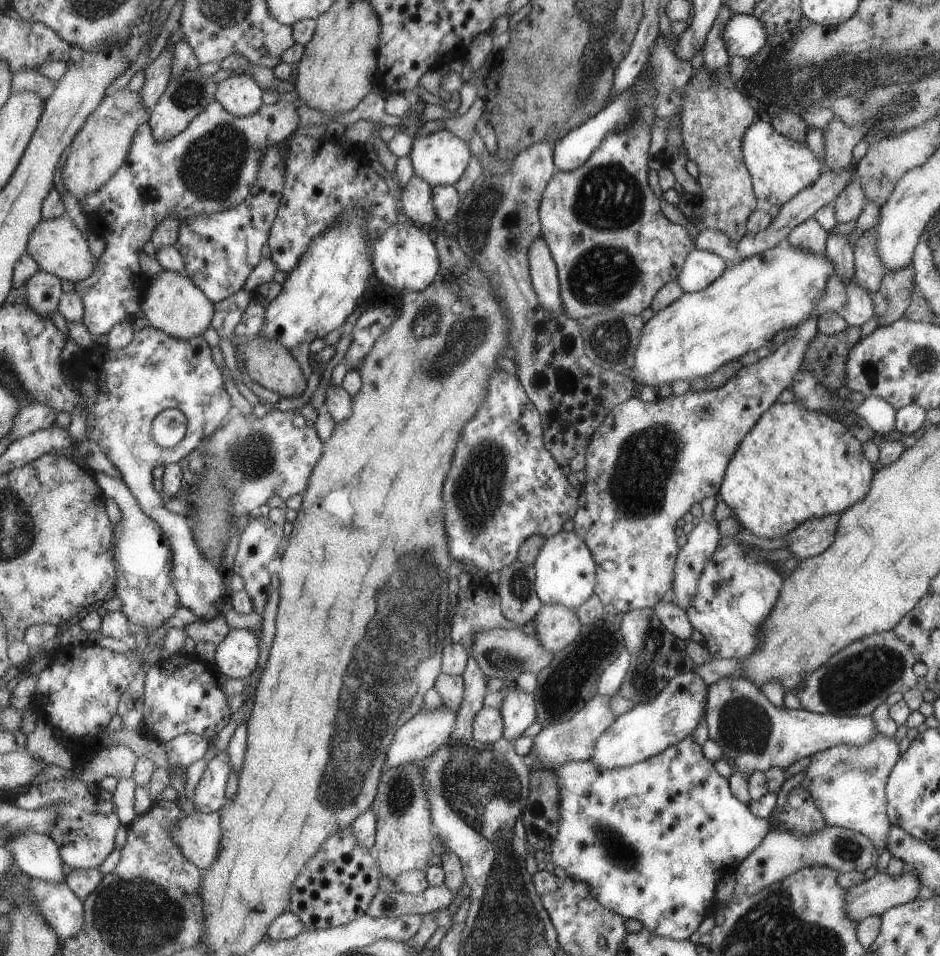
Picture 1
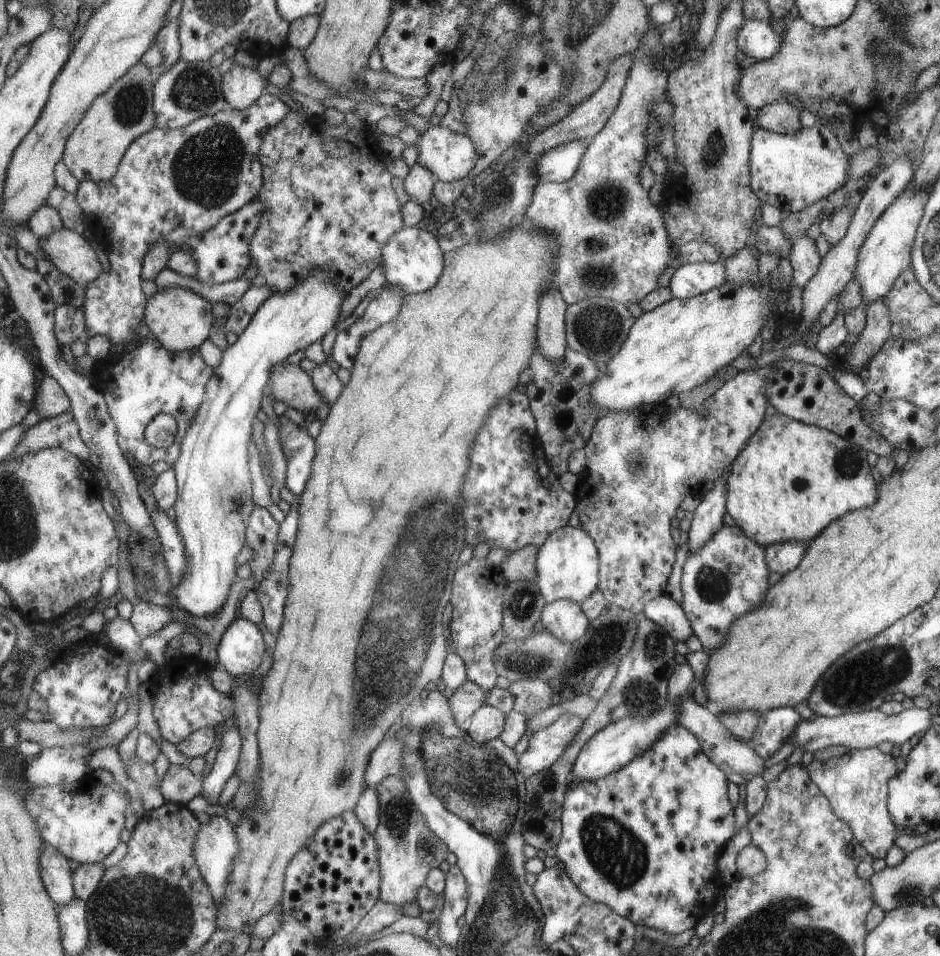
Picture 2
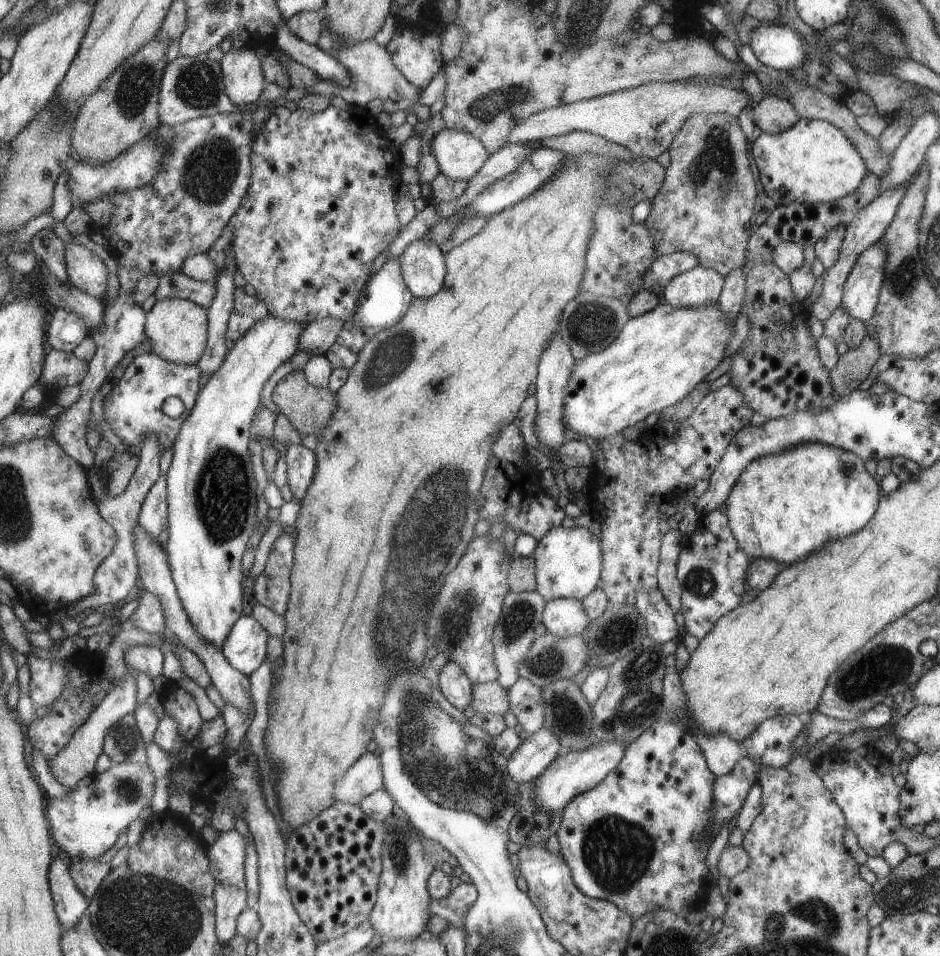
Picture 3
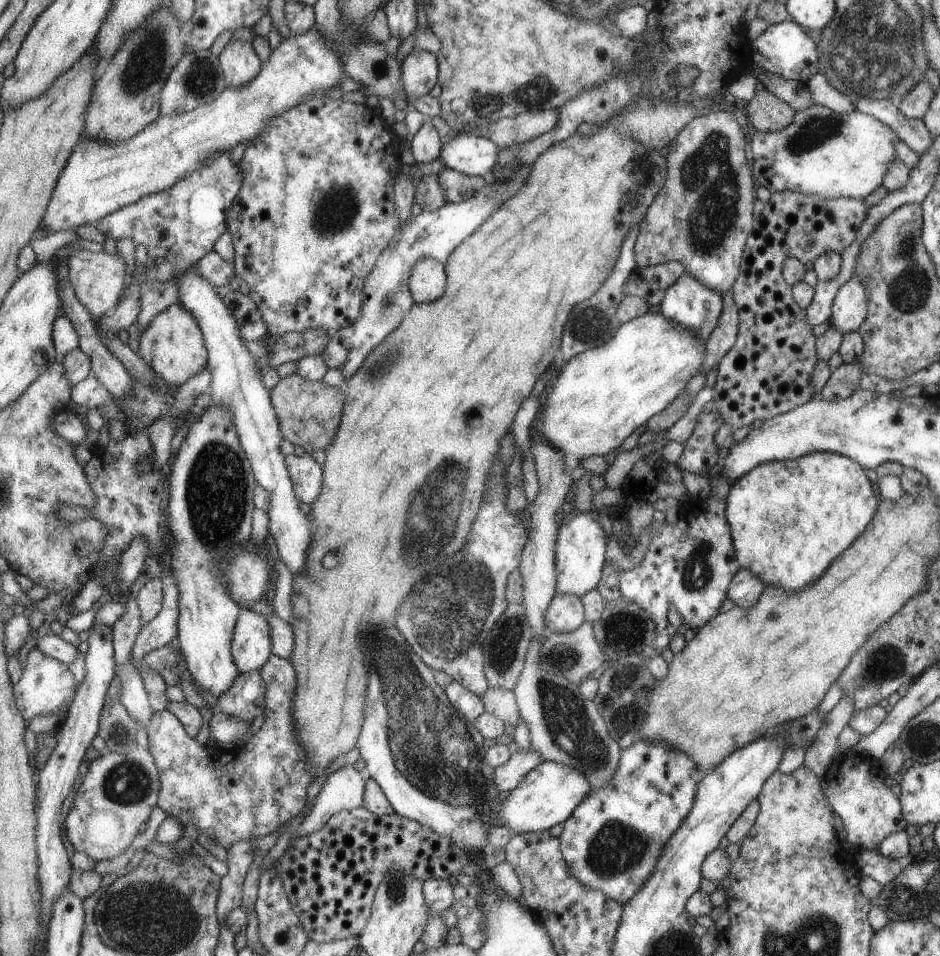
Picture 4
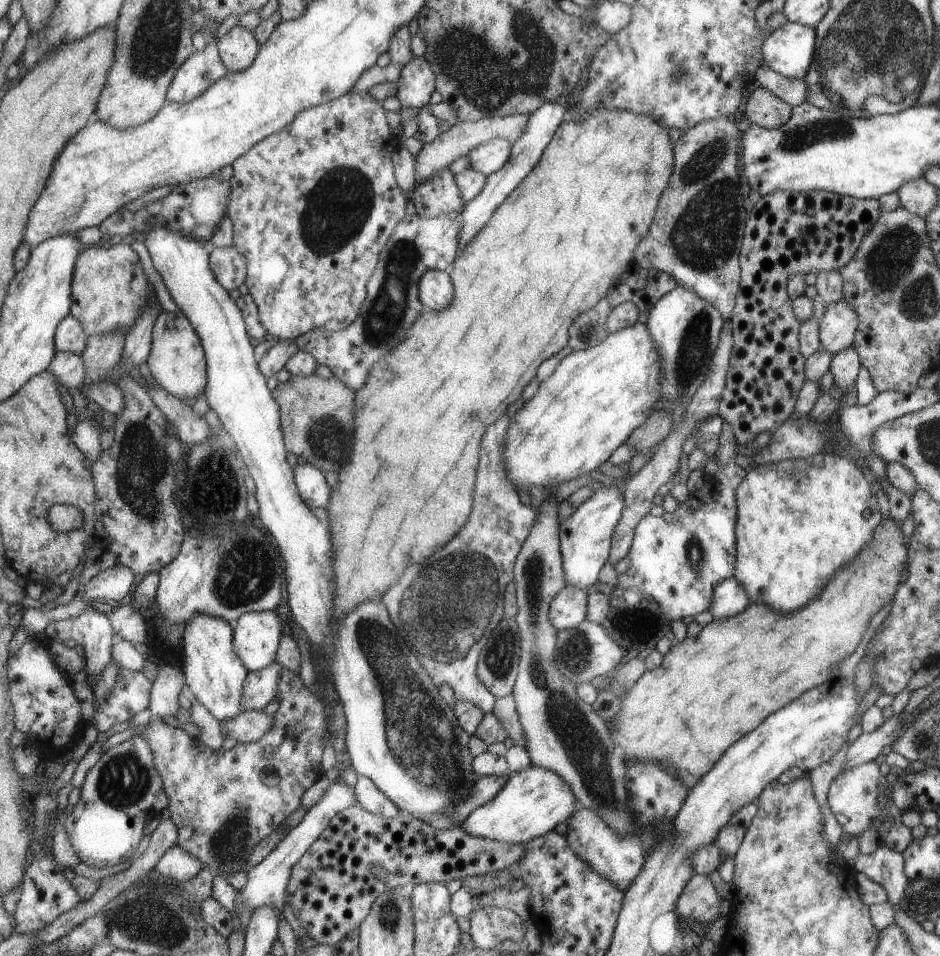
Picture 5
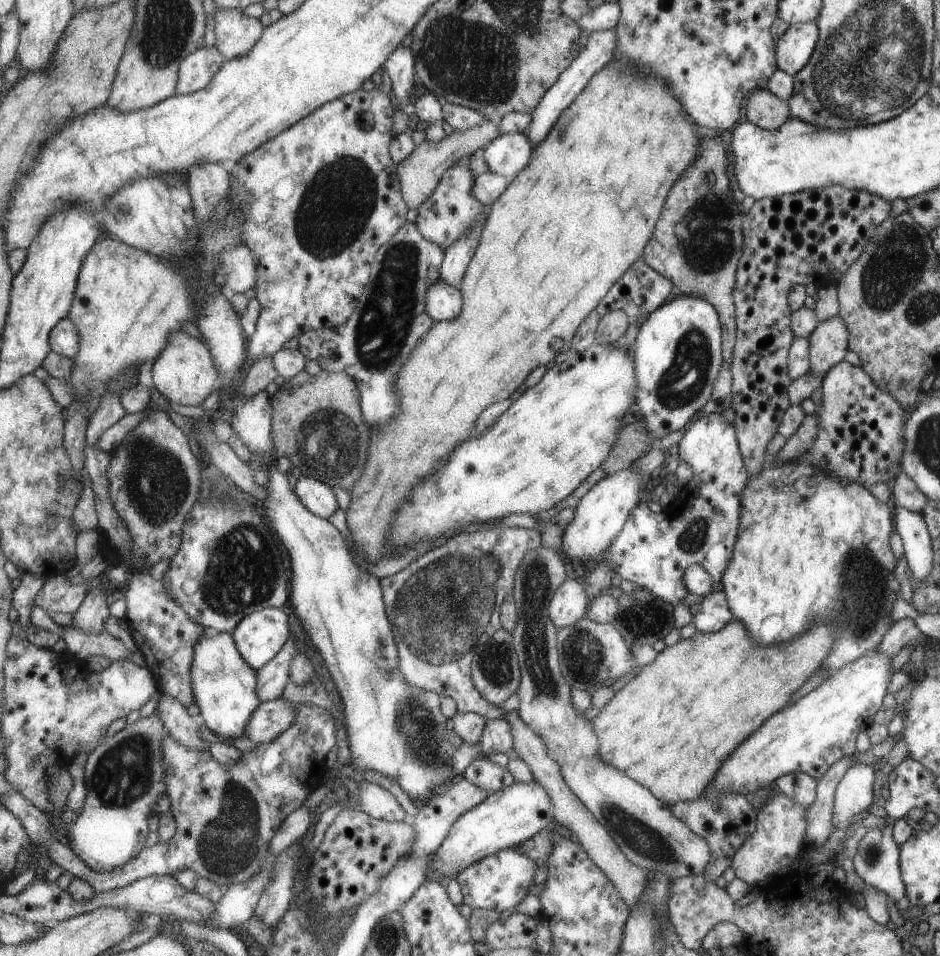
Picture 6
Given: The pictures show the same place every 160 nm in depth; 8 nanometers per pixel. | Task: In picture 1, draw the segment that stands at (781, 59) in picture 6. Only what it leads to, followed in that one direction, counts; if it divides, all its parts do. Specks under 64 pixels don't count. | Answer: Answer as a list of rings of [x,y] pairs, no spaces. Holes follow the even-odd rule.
[[[733,13],[721,33],[728,56],[748,59],[765,44],[767,33],[755,15]]]

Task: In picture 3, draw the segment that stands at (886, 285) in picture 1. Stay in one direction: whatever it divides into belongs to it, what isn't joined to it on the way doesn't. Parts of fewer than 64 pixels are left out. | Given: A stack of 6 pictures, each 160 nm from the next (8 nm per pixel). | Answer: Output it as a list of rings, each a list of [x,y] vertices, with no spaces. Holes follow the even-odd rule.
[[[865,335],[859,346],[839,355],[839,360],[830,368],[835,394],[848,395],[870,374],[871,368],[880,358],[880,347],[875,337]]]

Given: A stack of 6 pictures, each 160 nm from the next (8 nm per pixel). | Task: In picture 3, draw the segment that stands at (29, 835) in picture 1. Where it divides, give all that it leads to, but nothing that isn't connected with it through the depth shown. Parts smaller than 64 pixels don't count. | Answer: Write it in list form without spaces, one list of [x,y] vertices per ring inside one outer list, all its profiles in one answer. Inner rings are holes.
[[[57,852],[49,871],[52,895],[64,932],[79,923],[81,915],[89,908],[89,899],[79,890],[70,868],[69,858]]]

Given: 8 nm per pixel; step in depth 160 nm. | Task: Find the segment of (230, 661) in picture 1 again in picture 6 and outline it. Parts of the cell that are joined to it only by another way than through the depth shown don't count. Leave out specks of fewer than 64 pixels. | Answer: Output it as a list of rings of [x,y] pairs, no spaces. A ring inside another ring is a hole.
[[[269,607],[245,617],[233,632],[241,656],[255,669],[262,669],[281,652],[291,638],[289,614]]]

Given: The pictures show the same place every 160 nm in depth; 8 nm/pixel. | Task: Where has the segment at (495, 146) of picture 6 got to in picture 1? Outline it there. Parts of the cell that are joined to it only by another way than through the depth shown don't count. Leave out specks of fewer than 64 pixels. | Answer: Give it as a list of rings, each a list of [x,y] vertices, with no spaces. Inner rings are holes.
[[[449,129],[421,135],[414,139],[410,157],[413,161],[414,172],[425,179],[432,187],[437,185],[455,185],[468,170],[472,154],[469,143],[452,133]]]

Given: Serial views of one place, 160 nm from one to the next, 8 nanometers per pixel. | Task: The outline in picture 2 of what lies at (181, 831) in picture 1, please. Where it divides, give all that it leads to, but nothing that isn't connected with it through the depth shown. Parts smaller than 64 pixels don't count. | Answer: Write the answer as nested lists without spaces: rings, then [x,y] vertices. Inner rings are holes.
[[[215,815],[206,825],[202,825],[193,847],[197,862],[200,864],[200,871],[211,889],[218,908],[222,905],[233,870],[234,860],[240,849],[239,837],[235,832],[235,827],[224,815]]]

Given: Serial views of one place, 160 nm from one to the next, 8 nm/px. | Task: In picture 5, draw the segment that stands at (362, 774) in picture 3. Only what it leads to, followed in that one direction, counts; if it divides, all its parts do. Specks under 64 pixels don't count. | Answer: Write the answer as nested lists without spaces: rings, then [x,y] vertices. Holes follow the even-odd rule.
[[[339,779],[331,783],[320,801],[309,809],[303,822],[291,829],[277,848],[258,866],[247,870],[247,882],[236,896],[238,903],[241,904],[243,902],[245,906],[249,906],[253,910],[257,910],[267,904],[275,904],[279,909],[283,909],[295,864],[305,856],[307,850],[323,835],[323,832],[337,814],[354,805],[357,806],[357,804],[356,790],[353,790],[349,784],[345,784],[345,782]]]

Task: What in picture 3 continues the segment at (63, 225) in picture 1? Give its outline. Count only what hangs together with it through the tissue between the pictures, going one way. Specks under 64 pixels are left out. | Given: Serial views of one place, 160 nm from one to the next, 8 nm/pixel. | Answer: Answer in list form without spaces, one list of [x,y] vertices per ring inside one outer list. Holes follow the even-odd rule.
[[[72,240],[65,244],[69,280],[77,288],[103,300],[107,292],[107,278],[109,278],[109,270],[105,262],[87,246],[75,244]]]

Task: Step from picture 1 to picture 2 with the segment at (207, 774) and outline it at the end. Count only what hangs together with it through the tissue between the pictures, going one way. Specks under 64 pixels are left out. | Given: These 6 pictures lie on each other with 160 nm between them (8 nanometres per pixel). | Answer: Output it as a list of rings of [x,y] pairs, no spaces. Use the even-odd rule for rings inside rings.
[[[232,726],[222,736],[214,765],[210,773],[204,777],[204,789],[201,796],[207,804],[217,805],[225,784],[236,773],[240,763],[242,743],[243,740],[237,726]]]

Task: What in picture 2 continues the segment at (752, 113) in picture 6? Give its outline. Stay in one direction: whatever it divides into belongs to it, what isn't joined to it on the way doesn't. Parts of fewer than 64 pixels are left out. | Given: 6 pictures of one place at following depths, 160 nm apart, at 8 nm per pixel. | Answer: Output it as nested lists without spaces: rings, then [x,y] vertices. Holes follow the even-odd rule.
[[[787,100],[767,103],[754,115],[758,127],[774,133],[791,134],[802,127],[798,110]]]

